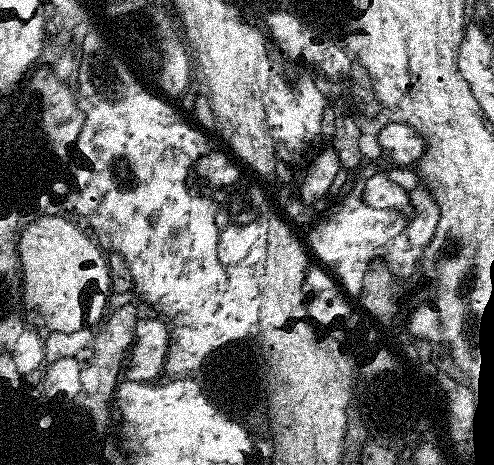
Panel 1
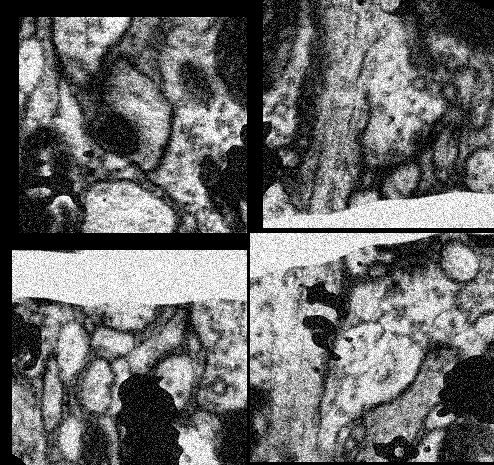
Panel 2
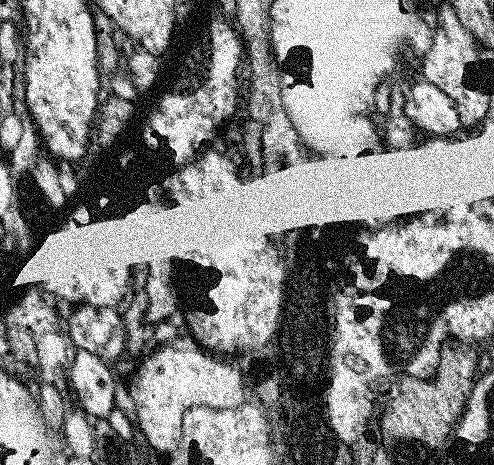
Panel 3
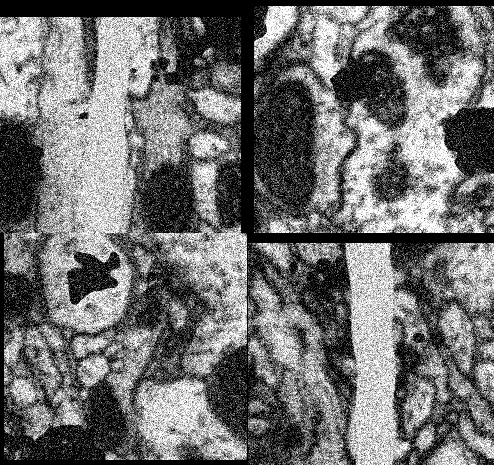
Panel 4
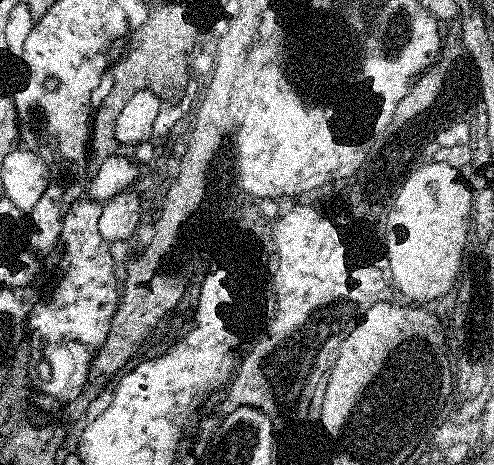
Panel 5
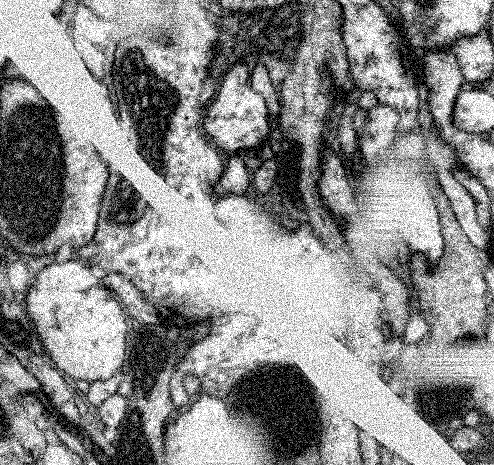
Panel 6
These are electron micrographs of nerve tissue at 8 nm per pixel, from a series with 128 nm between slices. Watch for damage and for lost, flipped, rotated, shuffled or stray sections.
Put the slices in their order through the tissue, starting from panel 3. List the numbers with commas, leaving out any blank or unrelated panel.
3, 2, 1, 4, 6, 5

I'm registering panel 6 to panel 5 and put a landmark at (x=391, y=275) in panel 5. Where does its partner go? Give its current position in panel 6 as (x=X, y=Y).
(x=90, y=270)

